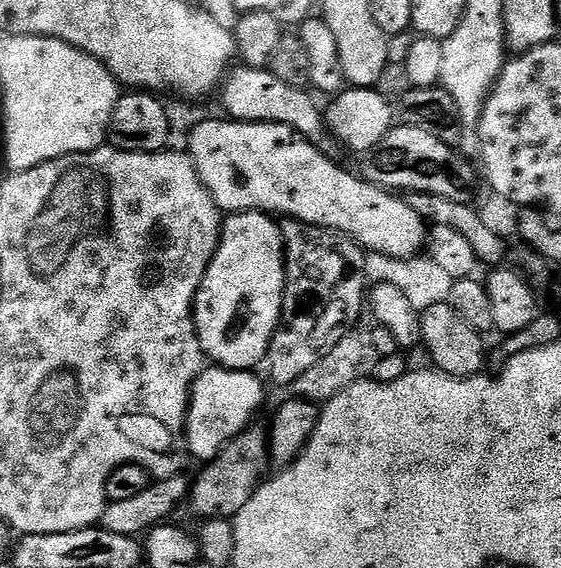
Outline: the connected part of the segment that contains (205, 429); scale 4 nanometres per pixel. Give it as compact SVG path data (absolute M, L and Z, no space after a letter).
M208 365L191 385L191 401L187 403L185 450L210 464L231 441L256 421L255 413L263 406L263 382L250 370L227 370Z

